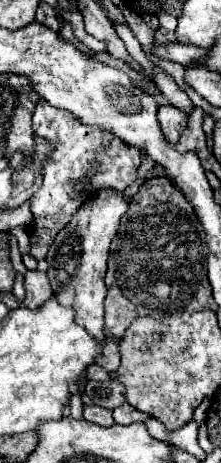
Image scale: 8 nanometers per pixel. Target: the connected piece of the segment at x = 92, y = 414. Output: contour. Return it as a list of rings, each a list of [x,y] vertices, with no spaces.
[[[84,406],[84,420],[100,424],[100,426],[112,426],[112,410],[100,408],[100,406]]]

